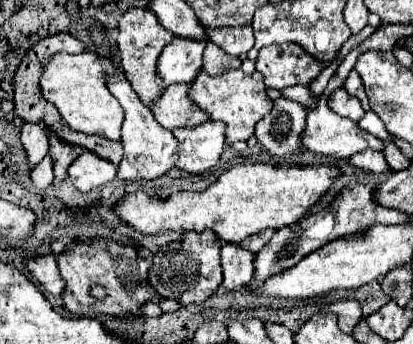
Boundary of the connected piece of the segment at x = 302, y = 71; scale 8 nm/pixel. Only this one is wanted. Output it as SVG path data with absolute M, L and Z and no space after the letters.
M289 43L285 47L271 45L259 49L255 65L257 71L263 73L265 85L271 89L309 85L321 73L321 65L295 43Z

